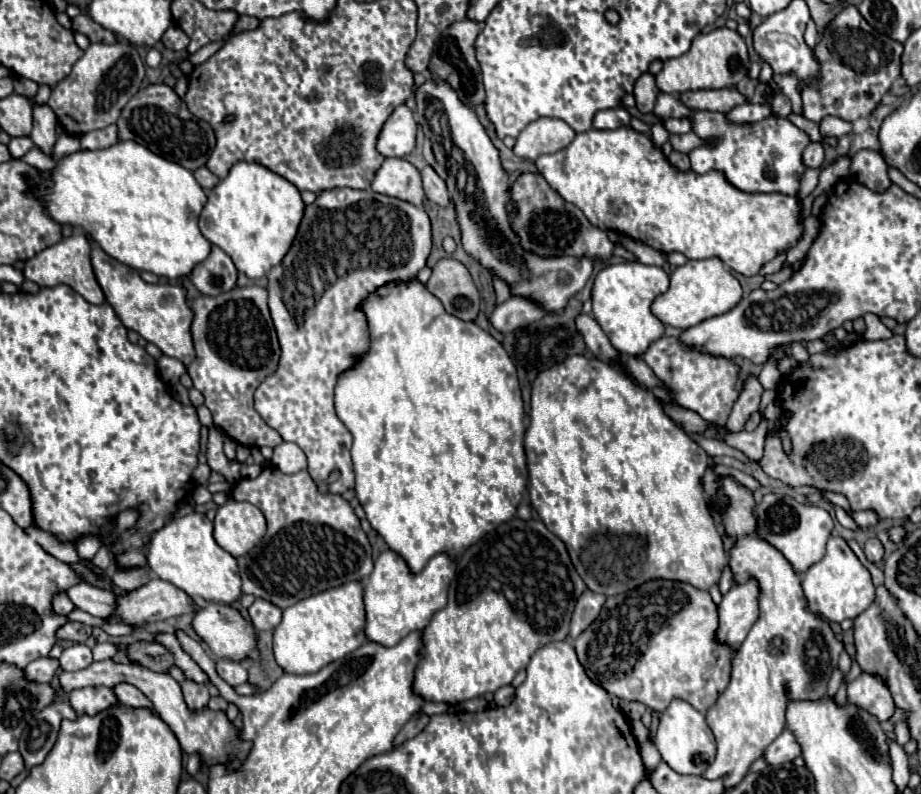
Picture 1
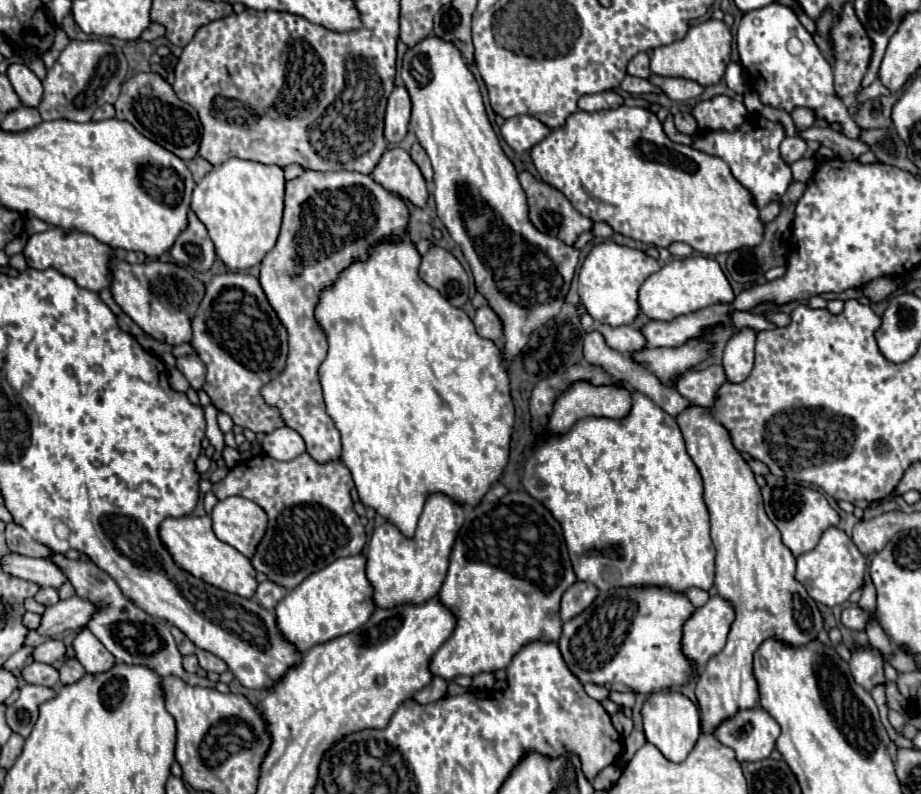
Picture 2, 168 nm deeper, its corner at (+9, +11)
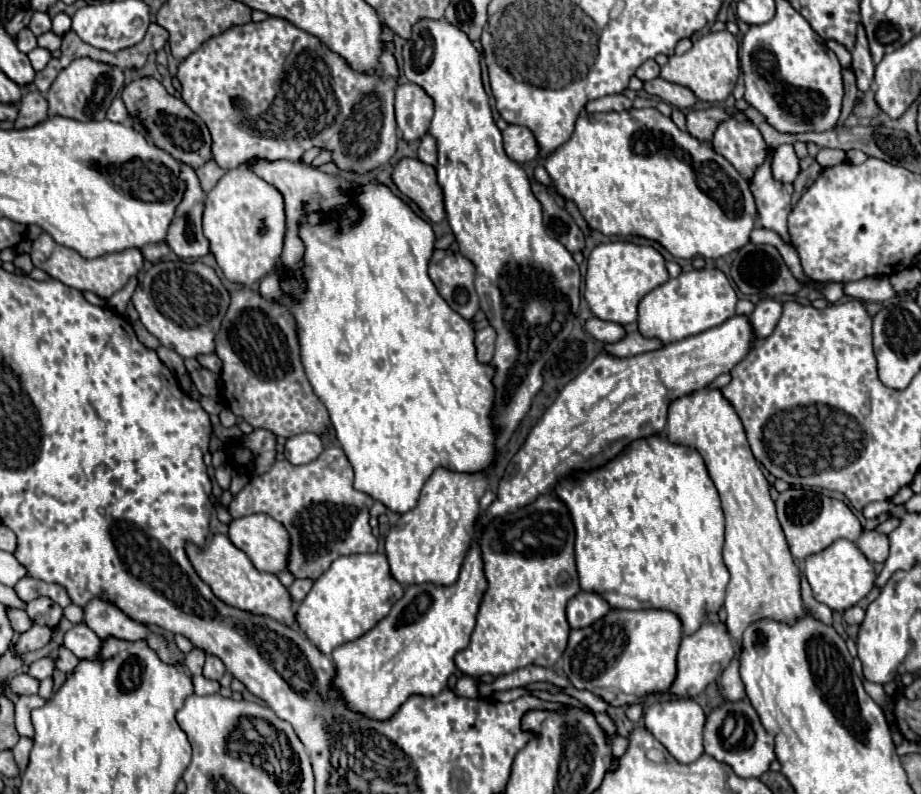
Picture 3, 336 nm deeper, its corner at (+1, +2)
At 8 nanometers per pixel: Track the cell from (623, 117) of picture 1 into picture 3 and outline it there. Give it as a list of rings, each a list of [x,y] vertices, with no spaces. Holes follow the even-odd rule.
[[[614,94],[602,97],[602,99],[596,99],[596,101],[590,101],[586,105],[586,111],[588,113],[612,113],[631,109],[632,106],[633,101],[625,95]]]

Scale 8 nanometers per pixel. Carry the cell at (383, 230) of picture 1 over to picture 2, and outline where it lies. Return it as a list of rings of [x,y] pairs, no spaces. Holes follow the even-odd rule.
[[[306,170],[302,176],[286,180],[282,230],[276,246],[260,264],[260,284],[288,328],[290,352],[284,372],[262,388],[262,396],[280,410],[286,426],[300,432],[308,454],[318,462],[340,458],[340,432],[326,414],[318,384],[318,366],[326,356],[326,338],[314,320],[314,308],[322,288],[332,284],[352,260],[364,260],[368,246],[376,240],[402,240],[406,224],[406,204],[366,174]]]

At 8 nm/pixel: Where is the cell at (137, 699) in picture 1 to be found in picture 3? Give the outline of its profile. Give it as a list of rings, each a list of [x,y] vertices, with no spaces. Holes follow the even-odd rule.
[[[78,623],[64,635],[64,647],[70,649],[78,659],[94,661],[94,659],[98,659],[98,653],[102,649],[102,641],[84,623]]]

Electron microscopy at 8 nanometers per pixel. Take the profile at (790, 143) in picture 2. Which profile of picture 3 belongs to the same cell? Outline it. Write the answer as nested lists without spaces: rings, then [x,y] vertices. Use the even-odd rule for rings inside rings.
[[[790,143],[780,145],[774,153],[774,165],[772,165],[774,179],[784,183],[794,183],[794,179],[800,173],[800,159],[796,157],[796,151]]]

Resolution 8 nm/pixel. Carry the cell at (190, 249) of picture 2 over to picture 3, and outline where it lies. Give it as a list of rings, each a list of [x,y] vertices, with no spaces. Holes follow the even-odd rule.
[[[182,165],[182,179],[186,183],[186,193],[170,225],[168,247],[180,259],[198,259],[210,253],[210,241],[202,233],[204,191],[198,185],[194,169],[188,165]]]

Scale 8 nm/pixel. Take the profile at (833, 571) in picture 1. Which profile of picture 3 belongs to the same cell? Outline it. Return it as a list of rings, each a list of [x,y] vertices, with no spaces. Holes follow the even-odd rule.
[[[838,539],[822,553],[814,553],[804,561],[804,575],[812,587],[816,601],[828,605],[832,611],[846,611],[854,607],[860,599],[864,599],[874,587],[874,567],[864,557],[864,553],[856,547],[856,543],[848,539]]]

